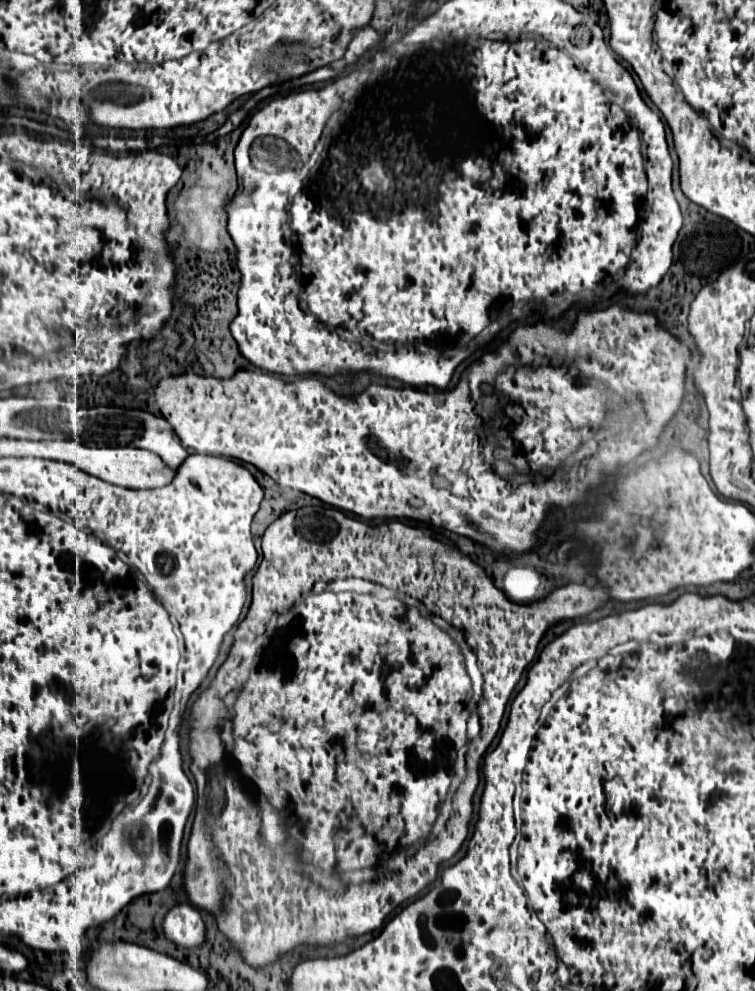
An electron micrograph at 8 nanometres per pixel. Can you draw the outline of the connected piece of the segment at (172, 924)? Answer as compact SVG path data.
M187 902L177 904L163 920L163 932L169 940L185 948L197 948L205 942L205 924L199 910Z

